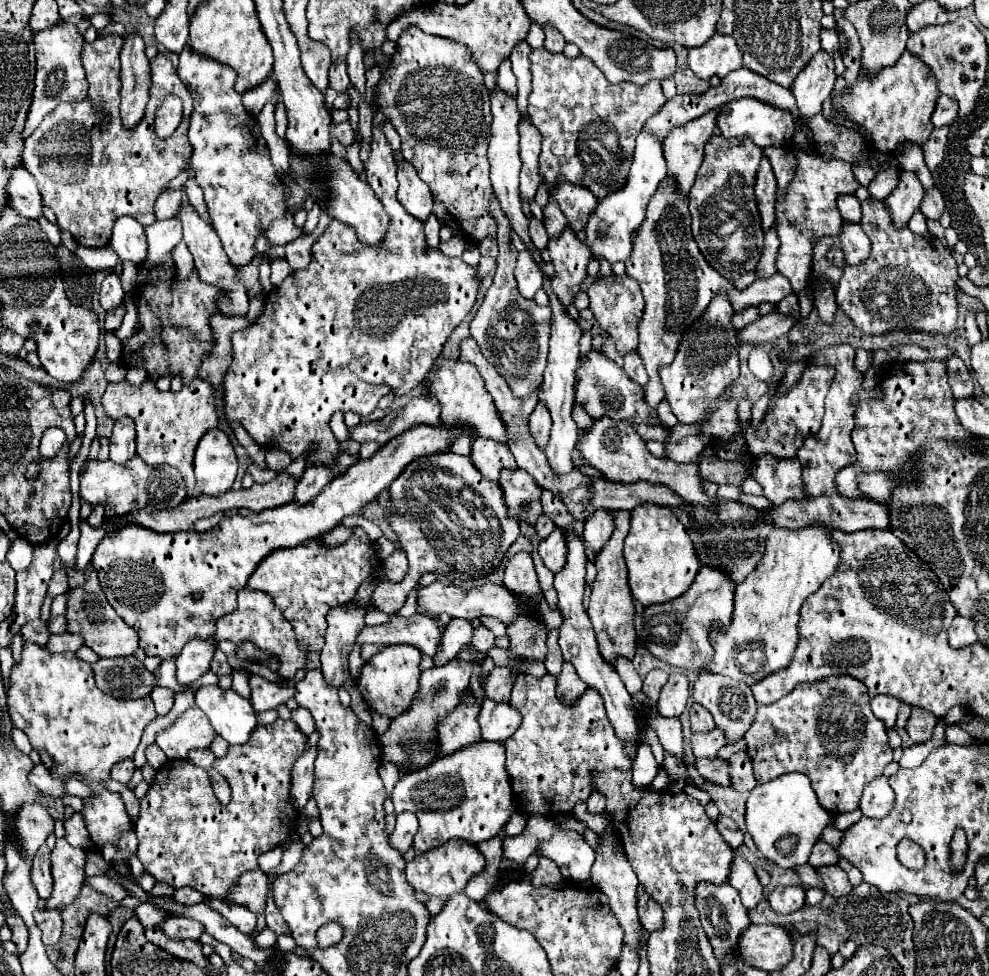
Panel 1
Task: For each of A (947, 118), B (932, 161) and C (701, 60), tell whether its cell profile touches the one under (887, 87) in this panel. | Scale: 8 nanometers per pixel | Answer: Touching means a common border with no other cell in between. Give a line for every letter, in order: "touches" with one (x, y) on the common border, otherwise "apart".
A: touches (934, 111)
B: touches (928, 137)
C: apart

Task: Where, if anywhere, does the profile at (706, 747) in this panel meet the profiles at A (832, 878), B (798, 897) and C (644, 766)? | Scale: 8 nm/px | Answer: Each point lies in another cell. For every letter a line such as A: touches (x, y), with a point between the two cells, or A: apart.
A: apart
B: apart
C: apart

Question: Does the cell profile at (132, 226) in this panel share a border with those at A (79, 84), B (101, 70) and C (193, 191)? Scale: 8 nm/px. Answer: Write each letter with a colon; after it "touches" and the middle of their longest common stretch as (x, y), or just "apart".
A: apart
B: touches (121, 216)
C: apart

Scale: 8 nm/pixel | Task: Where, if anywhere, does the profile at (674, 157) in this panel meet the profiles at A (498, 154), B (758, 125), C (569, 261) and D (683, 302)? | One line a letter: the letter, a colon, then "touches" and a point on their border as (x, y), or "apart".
A: apart
B: touches (717, 116)
C: apart
D: touches (677, 184)

